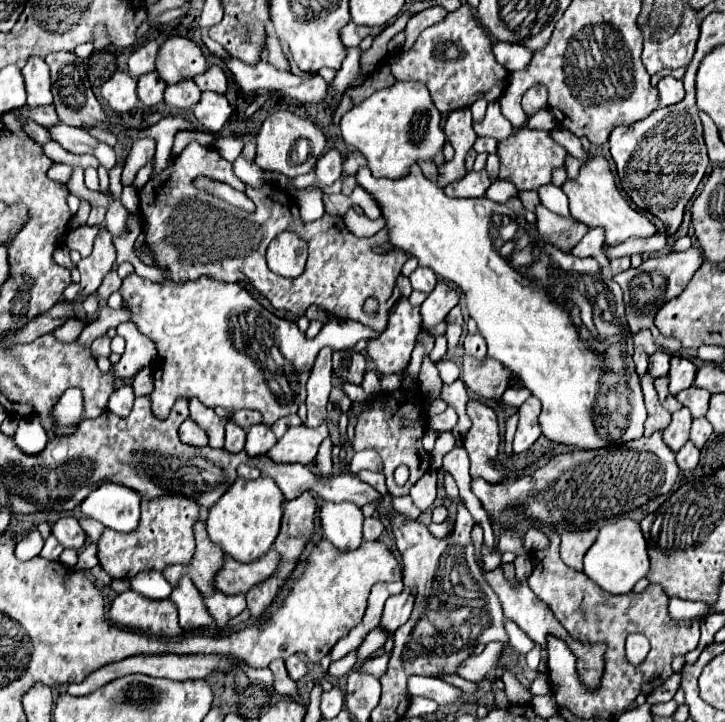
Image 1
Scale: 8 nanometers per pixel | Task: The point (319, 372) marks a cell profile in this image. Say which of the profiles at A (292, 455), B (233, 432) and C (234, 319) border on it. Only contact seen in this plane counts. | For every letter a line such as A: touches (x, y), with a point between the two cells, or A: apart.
A: touches (313, 426)
B: apart
C: touches (311, 369)

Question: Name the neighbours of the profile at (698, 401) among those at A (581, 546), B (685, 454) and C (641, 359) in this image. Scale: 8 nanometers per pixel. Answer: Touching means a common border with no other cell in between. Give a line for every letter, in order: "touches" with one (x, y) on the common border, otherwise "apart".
A: apart
B: apart
C: apart

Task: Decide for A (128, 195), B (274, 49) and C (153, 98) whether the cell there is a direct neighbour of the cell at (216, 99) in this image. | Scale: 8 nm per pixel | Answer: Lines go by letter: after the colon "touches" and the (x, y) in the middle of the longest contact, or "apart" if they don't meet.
A: apart
B: apart
C: apart

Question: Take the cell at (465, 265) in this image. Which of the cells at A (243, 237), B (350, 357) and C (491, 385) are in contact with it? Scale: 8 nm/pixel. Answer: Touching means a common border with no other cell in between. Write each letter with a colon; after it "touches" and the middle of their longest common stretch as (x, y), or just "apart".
A: touches (402, 250)
B: apart
C: touches (500, 363)

